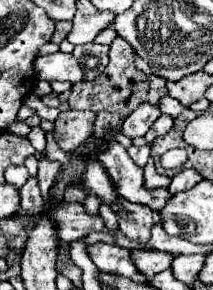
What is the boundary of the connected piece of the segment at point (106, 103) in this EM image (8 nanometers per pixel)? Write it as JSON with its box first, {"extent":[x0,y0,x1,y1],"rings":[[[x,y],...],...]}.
{"extent":[68,36,168,118],"rings":[[[120,36],[114,38],[114,42],[110,46],[110,62],[108,62],[106,70],[92,82],[76,82],[72,86],[72,94],[68,98],[70,108],[74,108],[74,110],[92,110],[92,112],[110,110],[110,112],[116,112],[122,118],[126,118],[142,102],[156,102],[156,106],[158,106],[158,100],[164,94],[168,94],[166,80],[162,80],[158,76],[144,74],[142,70],[138,70],[134,66],[134,60],[136,60],[134,48],[124,38],[120,38]]]}

